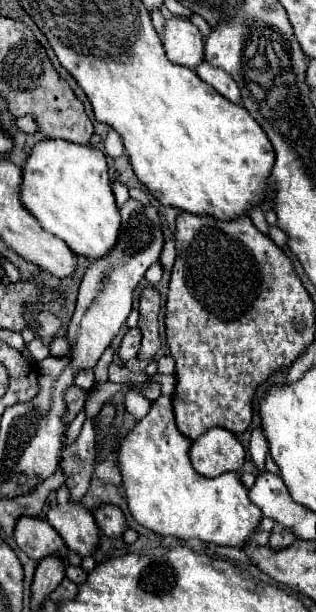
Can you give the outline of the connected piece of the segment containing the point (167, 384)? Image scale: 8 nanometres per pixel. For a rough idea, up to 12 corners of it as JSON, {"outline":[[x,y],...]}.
{"outline":[[150,375],[153,383],[161,386],[164,395],[172,395],[175,388],[174,375]]}

